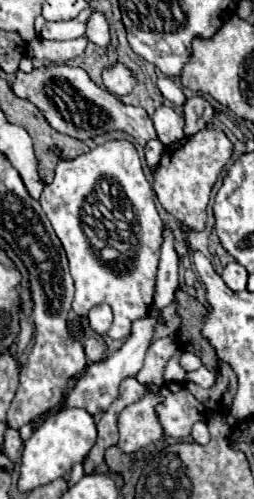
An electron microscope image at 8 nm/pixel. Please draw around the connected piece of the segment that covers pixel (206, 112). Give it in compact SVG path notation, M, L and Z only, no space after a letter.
M189 98L185 102L185 108L183 108L183 116L185 116L185 136L191 136L191 134L197 134L199 130L203 130L211 118L213 118L215 110L211 108L211 104L205 100L205 98Z

